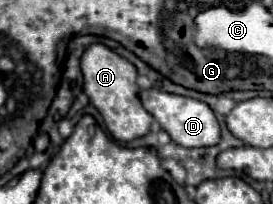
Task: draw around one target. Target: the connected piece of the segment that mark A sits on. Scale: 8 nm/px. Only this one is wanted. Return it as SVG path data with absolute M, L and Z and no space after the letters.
M95 43L85 49L85 53L81 57L81 71L85 77L85 85L83 85L85 95L91 99L95 109L101 113L109 133L117 141L133 141L133 139L139 139L149 133L153 117L141 105L139 87L135 83L137 71L127 59L119 57L109 47Z

